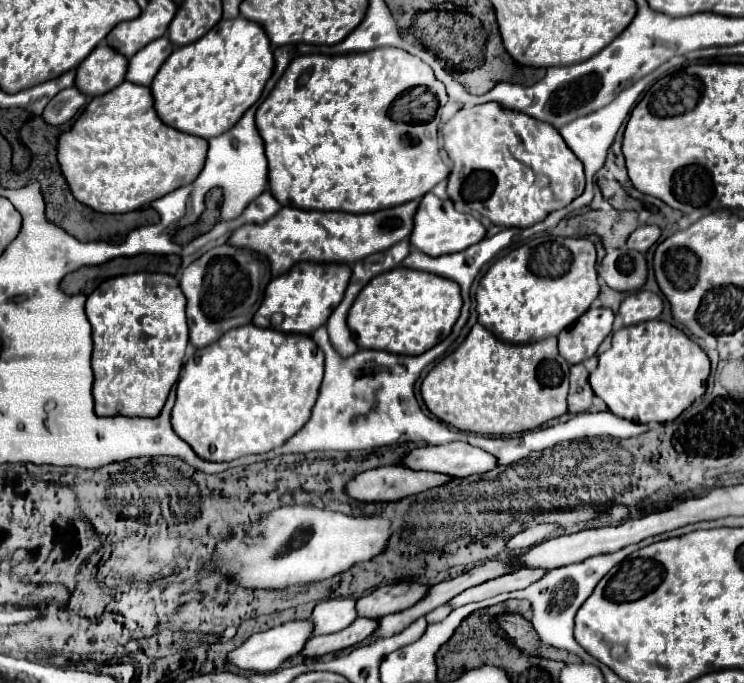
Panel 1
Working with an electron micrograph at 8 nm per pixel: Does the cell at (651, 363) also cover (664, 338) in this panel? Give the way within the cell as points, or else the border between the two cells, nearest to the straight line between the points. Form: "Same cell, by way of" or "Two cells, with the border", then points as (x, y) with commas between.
Same cell, by way of (659, 360)

